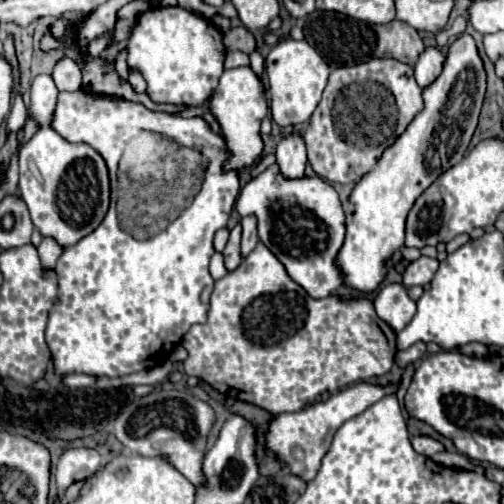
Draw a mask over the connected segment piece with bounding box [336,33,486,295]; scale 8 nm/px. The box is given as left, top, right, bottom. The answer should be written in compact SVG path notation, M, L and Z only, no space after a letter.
M464 33L454 41L454 45L450 45L442 75L430 87L424 89L424 103L426 103L424 111L420 111L414 117L414 121L396 139L396 143L384 151L378 165L370 173L366 173L350 193L346 209L346 239L336 255L336 267L340 269L342 281L348 289L354 289L356 293L362 295L370 295L384 281L388 261L392 259L394 251L398 251L404 245L404 221L414 201L434 183L434 179L438 179L444 171L454 167L464 157L464 151L478 123L484 91L486 91L486 73L482 59L478 55L474 39L468 33Z

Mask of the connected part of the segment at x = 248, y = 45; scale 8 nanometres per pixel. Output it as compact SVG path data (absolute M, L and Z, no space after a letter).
M236 27L224 33L224 45L228 51L244 51L250 55L256 49L256 39L246 27Z

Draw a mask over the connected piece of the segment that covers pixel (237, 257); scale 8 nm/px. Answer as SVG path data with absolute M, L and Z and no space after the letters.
M236 225L230 231L230 239L228 239L228 245L224 249L224 261L226 261L226 269L228 271L234 271L240 265L240 261L242 261L242 255L240 255L240 233L242 233L242 227Z

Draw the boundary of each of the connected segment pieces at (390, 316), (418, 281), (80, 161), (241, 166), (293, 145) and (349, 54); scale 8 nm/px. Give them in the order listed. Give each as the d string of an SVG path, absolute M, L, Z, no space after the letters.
M398 283L386 285L376 295L374 307L376 307L378 317L386 321L396 333L400 333L416 313L416 303L408 297L406 287Z
M420 257L418 261L410 263L406 273L404 273L404 285L412 287L412 285L428 285L434 277L434 273L438 271L438 261L430 259L430 257Z
M42 127L20 151L20 181L18 191L28 205L34 227L44 235L52 237L60 245L74 245L88 233L92 233L104 219L110 205L110 179L104 159L86 143L70 143L52 127Z
M234 67L226 69L220 77L220 83L208 103L210 113L220 123L220 135L226 143L228 159L222 165L222 171L236 171L242 173L244 169L254 167L254 163L262 157L264 143L260 137L260 123L268 115L268 103L264 95L262 81L254 75L250 67Z
M298 133L286 137L276 147L276 165L282 171L284 179L300 179L306 169L306 147L304 139Z
M314 11L312 15L308 15L304 21L304 35L306 35L306 41L322 55L322 59L332 69L366 63L378 57L392 57L406 65L414 65L418 55L426 49L418 31L398 19L386 25L370 25L370 23L356 21L332 11Z

